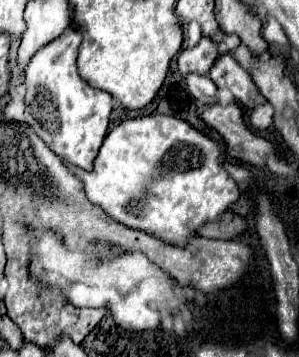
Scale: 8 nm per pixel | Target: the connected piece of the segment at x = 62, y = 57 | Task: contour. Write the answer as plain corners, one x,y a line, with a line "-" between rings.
70,26
60,38
56,38
56,42
48,44
42,52
36,52
36,58
30,60
24,78
26,122
62,160
82,170
92,170
110,124
112,96
104,90
92,88
80,78
76,68
80,40
82,36

